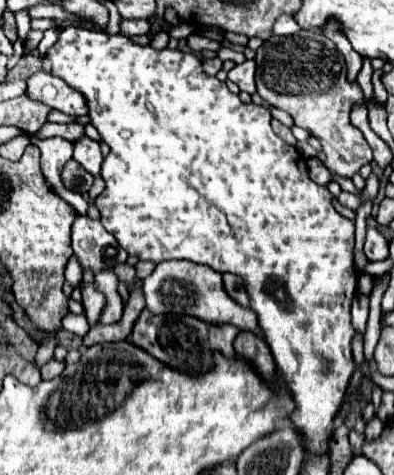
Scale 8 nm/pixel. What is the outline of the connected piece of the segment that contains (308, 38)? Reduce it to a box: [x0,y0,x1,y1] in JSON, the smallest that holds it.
[257,29,373,177]

